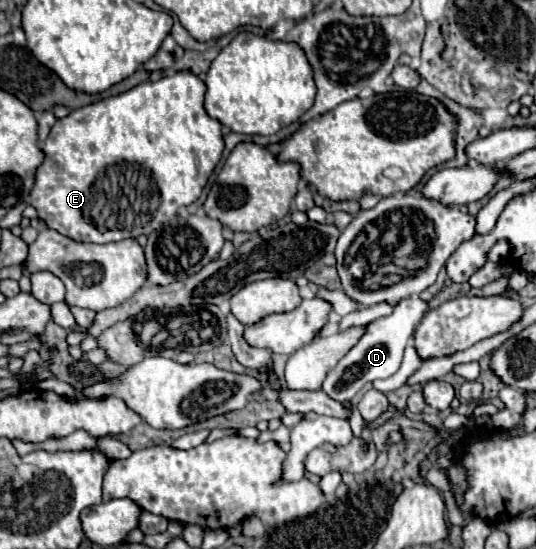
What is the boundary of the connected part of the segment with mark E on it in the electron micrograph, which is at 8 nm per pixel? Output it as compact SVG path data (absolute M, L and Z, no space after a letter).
M180 71L174 75L168 75L160 81L146 81L136 85L134 89L120 93L116 97L108 97L102 99L94 105L86 105L82 109L74 109L68 117L58 119L56 127L52 127L48 139L42 145L42 151L46 153L44 163L40 165L38 173L36 173L36 183L30 195L30 205L38 211L38 217L54 231L58 231L60 235L66 235L78 243L116 243L122 239L136 239L140 235L150 235L152 231L156 231L158 227L166 225L172 217L176 217L180 207L188 207L190 203L194 203L204 185L208 183L208 177L212 175L214 167L218 165L222 151L224 151L224 139L222 139L222 125L208 117L208 113L204 111L204 93L206 93L206 85L190 71Z

